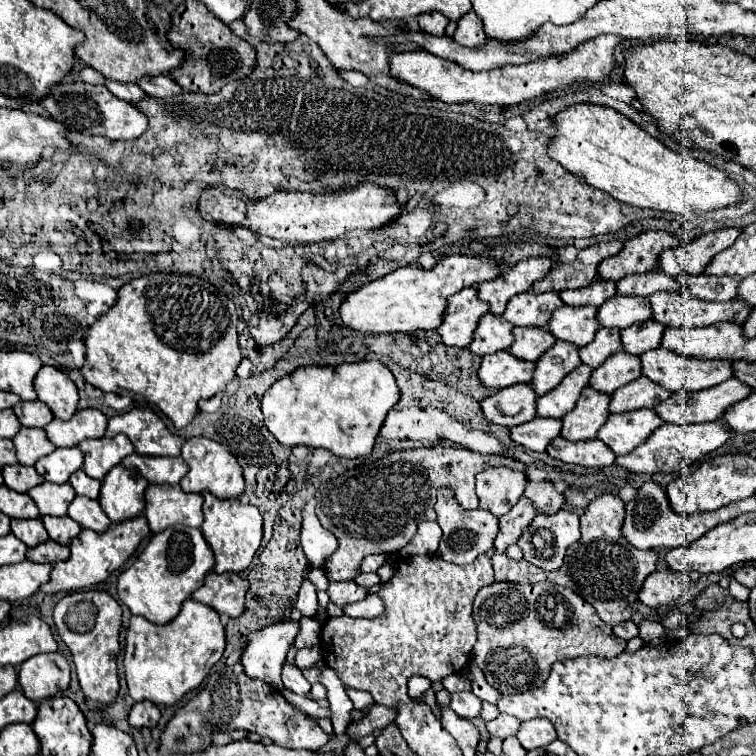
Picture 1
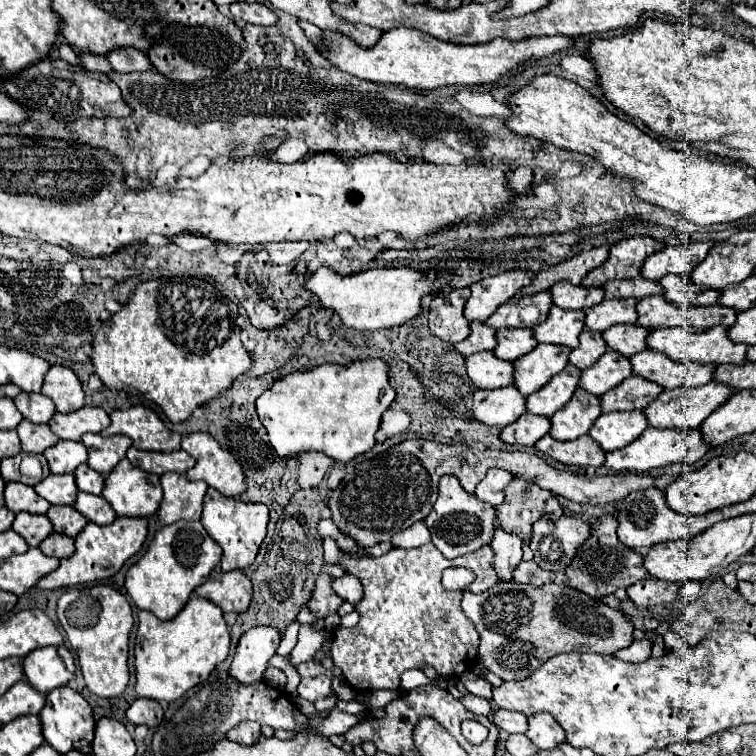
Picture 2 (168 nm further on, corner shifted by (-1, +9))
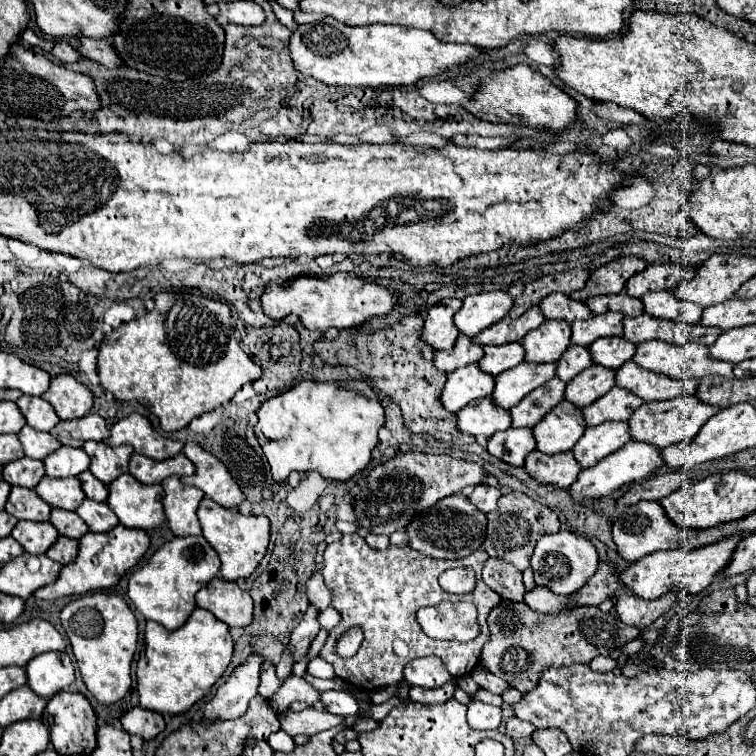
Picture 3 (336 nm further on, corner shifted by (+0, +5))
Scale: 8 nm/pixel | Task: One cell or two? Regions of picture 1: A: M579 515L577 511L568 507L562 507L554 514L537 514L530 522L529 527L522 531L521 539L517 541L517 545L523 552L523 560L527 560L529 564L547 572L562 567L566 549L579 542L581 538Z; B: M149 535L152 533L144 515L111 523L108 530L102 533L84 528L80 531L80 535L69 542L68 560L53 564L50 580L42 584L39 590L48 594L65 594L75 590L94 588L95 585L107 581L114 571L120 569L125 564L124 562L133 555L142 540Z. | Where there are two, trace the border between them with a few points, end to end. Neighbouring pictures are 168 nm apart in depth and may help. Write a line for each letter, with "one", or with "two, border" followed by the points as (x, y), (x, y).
A: one
B: one

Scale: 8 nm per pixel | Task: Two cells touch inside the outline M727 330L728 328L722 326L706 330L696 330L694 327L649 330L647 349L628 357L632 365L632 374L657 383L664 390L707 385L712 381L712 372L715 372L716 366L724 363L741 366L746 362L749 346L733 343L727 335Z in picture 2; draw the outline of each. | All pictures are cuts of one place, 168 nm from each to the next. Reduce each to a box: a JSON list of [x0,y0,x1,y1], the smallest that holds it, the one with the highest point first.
[[647,326,749,366],[628,349,716,390]]

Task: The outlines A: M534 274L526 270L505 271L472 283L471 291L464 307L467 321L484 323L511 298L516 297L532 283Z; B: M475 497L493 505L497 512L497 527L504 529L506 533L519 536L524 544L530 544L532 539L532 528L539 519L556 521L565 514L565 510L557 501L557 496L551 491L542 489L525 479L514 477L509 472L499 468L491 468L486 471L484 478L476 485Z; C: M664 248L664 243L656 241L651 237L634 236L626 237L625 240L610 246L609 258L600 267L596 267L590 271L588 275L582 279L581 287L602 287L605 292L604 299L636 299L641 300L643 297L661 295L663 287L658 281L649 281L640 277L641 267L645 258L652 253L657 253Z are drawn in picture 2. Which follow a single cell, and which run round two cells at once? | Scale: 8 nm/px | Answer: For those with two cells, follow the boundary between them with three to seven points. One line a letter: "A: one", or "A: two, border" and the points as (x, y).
A: one
B: two, border (514, 477), (504, 487), (504, 499), (495, 507)
C: two, border (639, 277), (614, 278), (606, 281), (601, 286)

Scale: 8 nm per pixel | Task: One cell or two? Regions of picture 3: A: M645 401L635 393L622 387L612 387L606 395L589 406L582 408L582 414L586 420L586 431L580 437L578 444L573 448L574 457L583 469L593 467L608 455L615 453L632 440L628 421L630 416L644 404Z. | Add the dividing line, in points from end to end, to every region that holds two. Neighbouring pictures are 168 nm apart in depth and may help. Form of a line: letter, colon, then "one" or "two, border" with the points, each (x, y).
A: two, border (626, 422), (622, 420), (606, 420), (600, 424), (587, 426)

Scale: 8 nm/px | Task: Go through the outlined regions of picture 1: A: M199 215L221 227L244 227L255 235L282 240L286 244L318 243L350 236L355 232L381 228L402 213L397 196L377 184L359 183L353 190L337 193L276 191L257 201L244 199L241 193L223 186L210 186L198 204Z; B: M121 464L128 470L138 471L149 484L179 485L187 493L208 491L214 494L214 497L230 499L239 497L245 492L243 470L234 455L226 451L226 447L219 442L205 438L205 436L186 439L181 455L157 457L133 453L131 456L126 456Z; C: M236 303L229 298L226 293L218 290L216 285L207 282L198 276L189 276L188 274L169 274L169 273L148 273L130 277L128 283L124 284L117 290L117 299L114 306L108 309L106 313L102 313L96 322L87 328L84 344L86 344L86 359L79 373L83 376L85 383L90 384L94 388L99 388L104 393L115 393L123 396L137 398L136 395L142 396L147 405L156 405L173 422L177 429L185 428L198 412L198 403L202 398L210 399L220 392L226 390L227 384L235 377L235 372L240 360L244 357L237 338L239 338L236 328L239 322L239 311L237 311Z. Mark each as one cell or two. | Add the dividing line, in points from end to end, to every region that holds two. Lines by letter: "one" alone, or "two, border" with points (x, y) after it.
A: one
B: two, border (181, 455), (180, 457), (188, 468), (187, 472), (179, 480), (179, 484)
C: one

